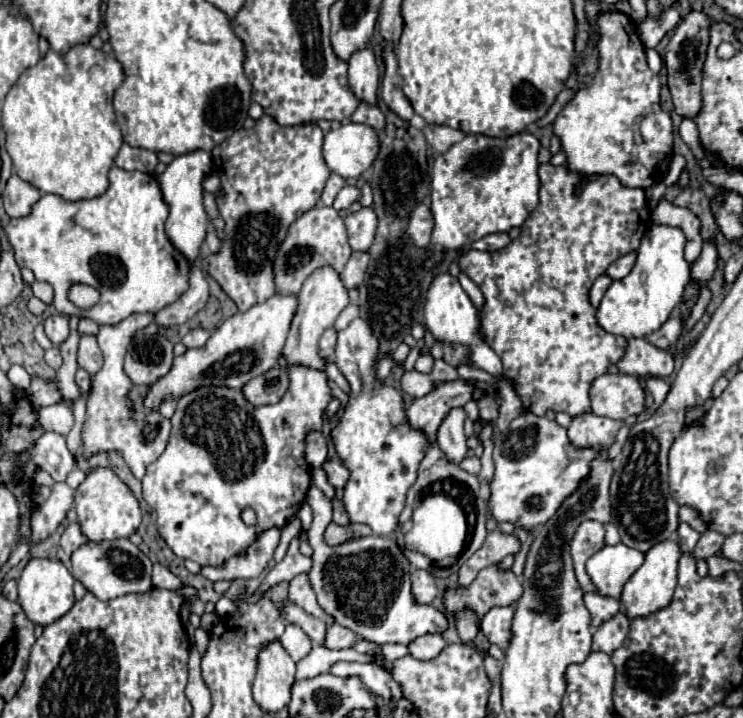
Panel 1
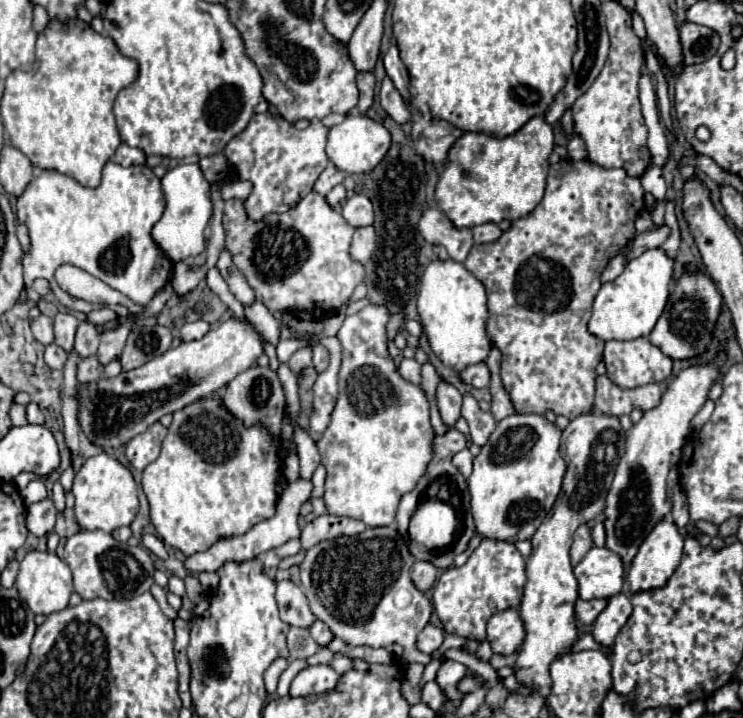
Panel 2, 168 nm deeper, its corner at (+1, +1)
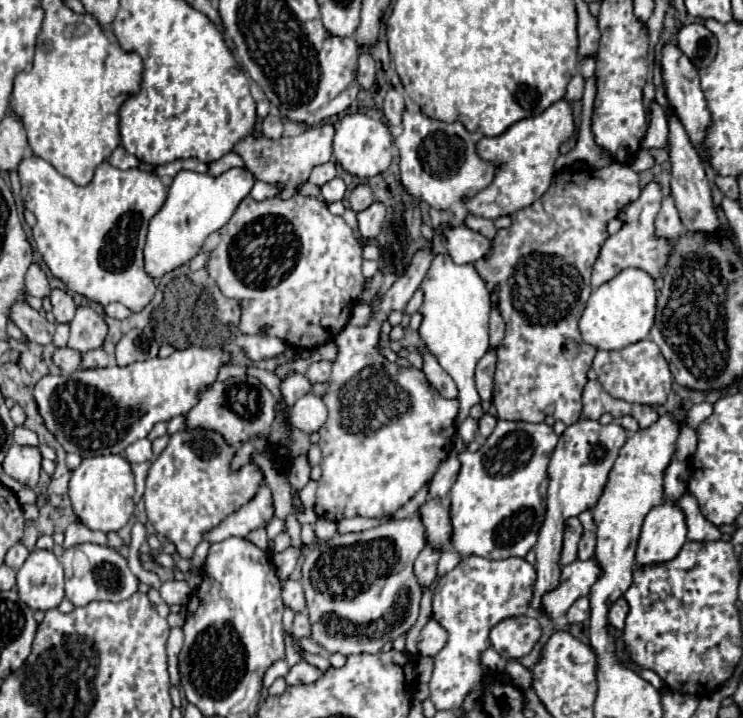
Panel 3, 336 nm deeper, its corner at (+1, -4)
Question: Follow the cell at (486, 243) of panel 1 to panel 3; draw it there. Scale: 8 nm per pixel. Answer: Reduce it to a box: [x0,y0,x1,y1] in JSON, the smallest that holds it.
[464,216,496,240]

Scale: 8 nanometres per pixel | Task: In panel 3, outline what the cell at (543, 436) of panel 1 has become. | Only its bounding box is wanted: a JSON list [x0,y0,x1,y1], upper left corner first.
[450,420,558,558]

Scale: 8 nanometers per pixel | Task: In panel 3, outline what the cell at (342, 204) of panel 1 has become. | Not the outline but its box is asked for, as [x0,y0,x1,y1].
[322,178,346,202]

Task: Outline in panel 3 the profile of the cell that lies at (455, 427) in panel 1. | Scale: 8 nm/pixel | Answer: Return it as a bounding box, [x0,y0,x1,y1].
[424,352,458,398]

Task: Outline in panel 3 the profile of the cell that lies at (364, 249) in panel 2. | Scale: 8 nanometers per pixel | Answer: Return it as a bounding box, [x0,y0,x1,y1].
[358,202,386,240]

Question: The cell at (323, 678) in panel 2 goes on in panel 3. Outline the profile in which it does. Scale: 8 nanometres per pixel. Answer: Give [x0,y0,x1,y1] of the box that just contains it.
[286,662,322,686]

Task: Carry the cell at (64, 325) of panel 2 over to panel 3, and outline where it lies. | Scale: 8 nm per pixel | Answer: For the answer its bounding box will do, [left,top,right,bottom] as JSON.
[50,290,76,324]

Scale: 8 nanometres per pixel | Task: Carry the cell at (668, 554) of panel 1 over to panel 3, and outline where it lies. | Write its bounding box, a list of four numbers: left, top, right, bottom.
[636,502,684,568]

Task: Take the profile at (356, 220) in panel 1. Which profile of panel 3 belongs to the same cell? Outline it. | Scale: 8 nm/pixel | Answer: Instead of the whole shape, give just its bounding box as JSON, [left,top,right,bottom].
[350,184,374,212]

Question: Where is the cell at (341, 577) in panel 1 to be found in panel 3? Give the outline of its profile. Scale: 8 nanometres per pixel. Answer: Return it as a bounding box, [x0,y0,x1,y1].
[302,516,426,654]

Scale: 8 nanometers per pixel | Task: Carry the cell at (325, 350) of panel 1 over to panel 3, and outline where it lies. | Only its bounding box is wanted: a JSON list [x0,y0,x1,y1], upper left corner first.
[306,360,332,382]

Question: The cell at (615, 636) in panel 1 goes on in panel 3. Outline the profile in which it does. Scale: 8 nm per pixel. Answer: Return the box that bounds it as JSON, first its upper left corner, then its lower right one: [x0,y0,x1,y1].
[608,598,628,630]

